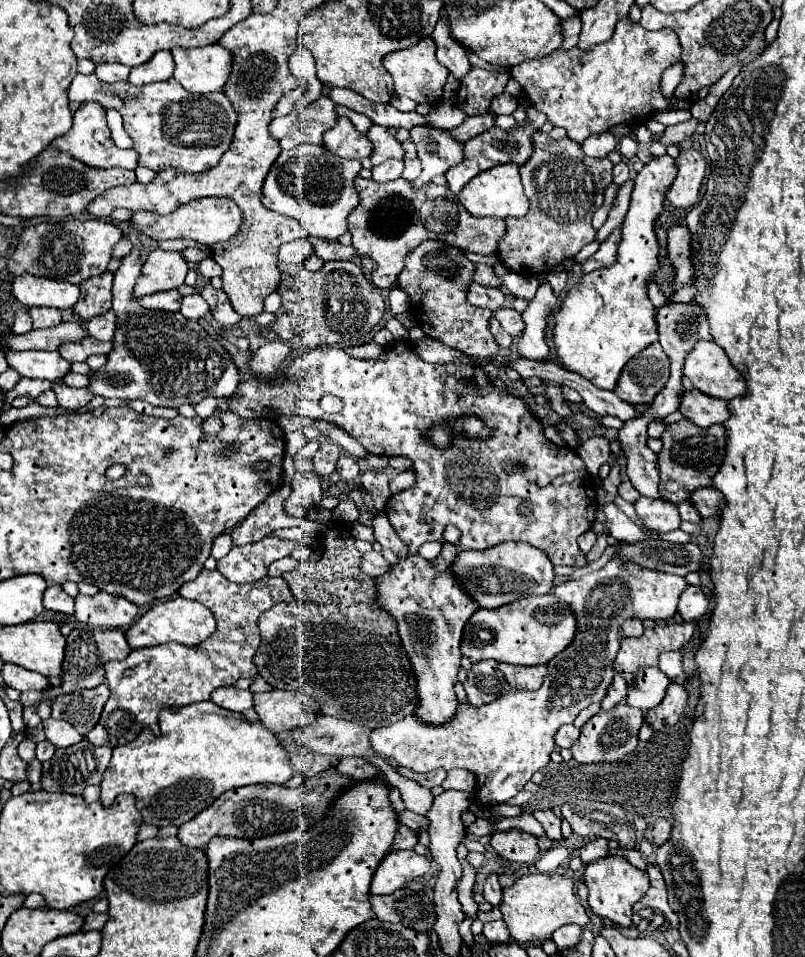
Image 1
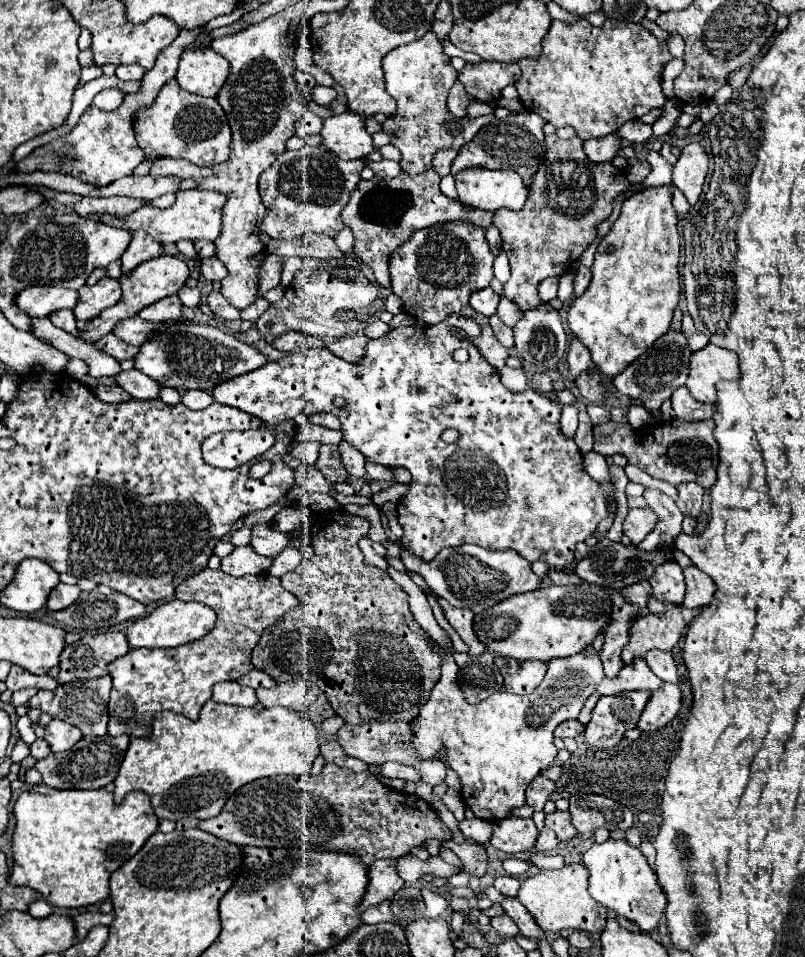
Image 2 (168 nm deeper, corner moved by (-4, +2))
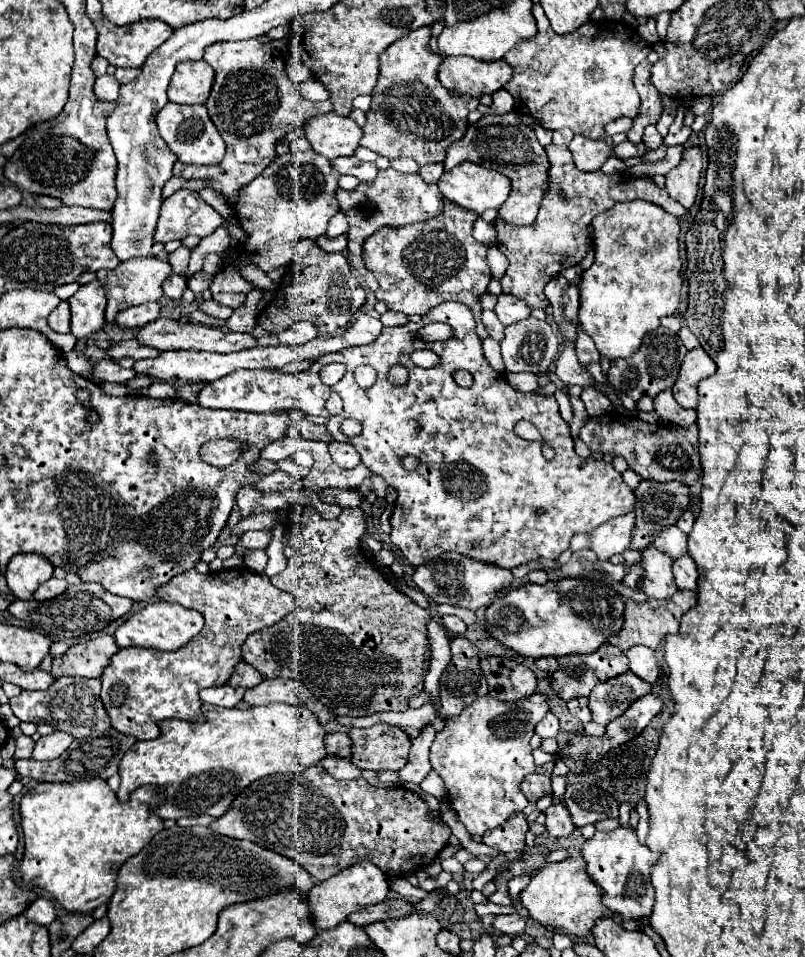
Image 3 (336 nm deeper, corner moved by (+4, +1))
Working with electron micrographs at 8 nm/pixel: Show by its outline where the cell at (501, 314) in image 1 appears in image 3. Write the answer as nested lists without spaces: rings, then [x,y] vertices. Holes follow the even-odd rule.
[[[500,294],[498,296],[498,304],[496,304],[494,312],[496,312],[496,316],[500,318],[500,322],[504,326],[516,324],[516,322],[520,322],[520,320],[530,316],[530,308],[524,304],[524,300],[514,298],[510,294]]]

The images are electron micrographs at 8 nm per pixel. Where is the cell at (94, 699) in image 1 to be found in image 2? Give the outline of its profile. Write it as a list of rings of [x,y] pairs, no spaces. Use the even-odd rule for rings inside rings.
[[[110,675],[100,677],[100,679],[90,679],[90,681],[74,681],[68,685],[60,685],[54,691],[38,691],[30,701],[28,707],[40,709],[44,713],[50,713],[54,719],[62,719],[66,723],[76,725],[84,735],[96,735],[104,737],[106,735],[106,725],[108,725],[108,699],[110,699],[110,687],[112,679]]]

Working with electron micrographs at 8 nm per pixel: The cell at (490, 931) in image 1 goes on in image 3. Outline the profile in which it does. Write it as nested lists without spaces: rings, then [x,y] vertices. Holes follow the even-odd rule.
[[[510,914],[510,916],[496,916],[492,928],[496,932],[508,934],[508,936],[520,936],[524,934],[526,928],[526,920],[520,914]]]

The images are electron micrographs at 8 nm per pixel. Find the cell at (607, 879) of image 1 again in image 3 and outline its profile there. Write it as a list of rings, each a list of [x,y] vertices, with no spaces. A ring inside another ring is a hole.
[[[618,826],[610,832],[596,832],[582,846],[582,856],[586,860],[586,870],[590,878],[604,890],[604,904],[622,914],[624,920],[648,918],[654,906],[654,888],[650,884],[650,868],[658,862],[660,854],[648,850],[648,846],[638,842],[634,828]]]

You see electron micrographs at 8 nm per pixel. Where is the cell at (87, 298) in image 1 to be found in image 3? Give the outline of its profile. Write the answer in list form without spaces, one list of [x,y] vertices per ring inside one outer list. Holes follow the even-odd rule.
[[[98,280],[80,286],[78,292],[68,300],[72,310],[72,334],[78,340],[88,338],[94,332],[100,332],[106,324],[106,294]]]

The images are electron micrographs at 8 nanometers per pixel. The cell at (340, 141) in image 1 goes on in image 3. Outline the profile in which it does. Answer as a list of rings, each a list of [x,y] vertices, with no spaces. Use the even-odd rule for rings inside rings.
[[[334,112],[310,118],[304,124],[304,130],[314,152],[326,156],[328,160],[352,156],[362,138],[362,130],[354,120],[340,118]]]

